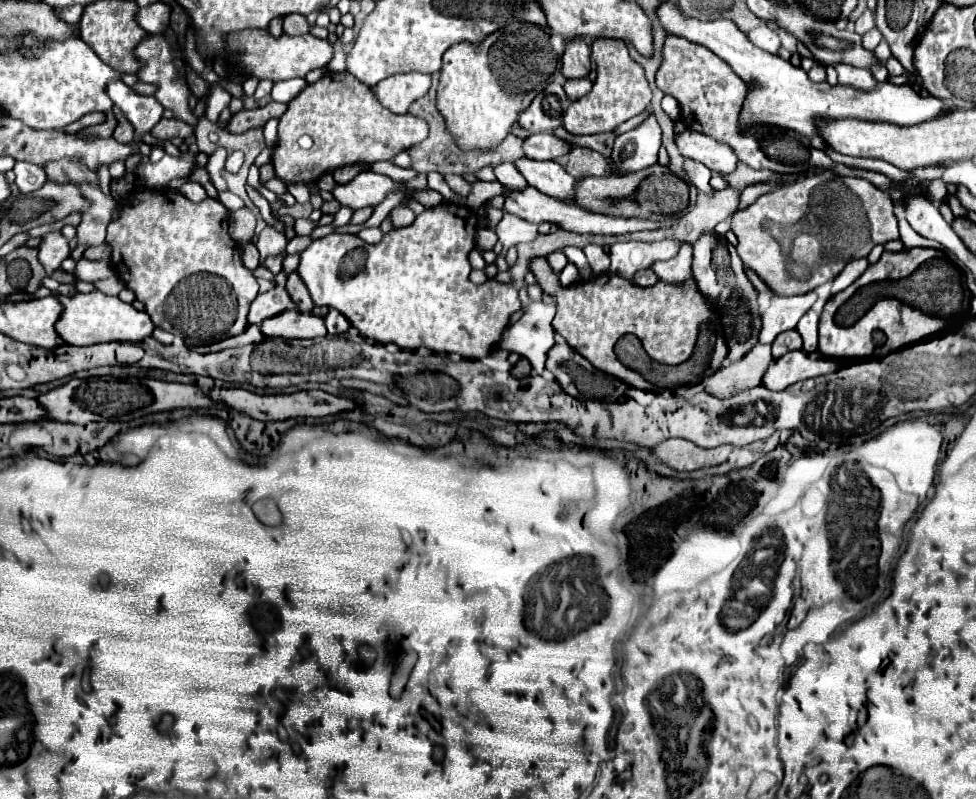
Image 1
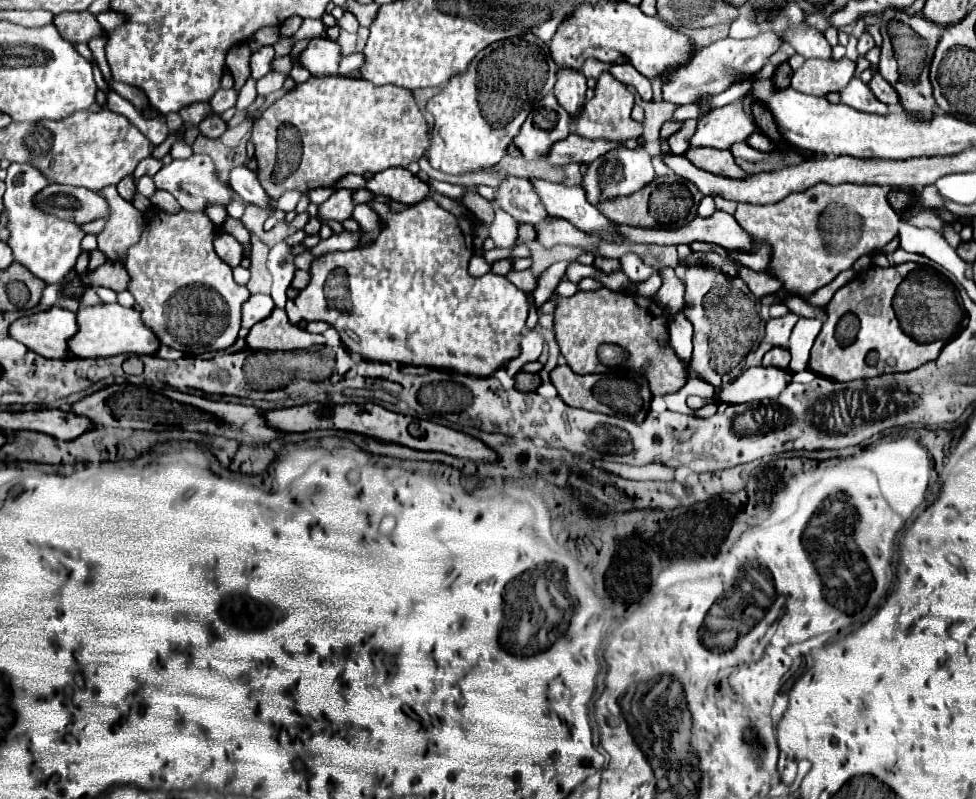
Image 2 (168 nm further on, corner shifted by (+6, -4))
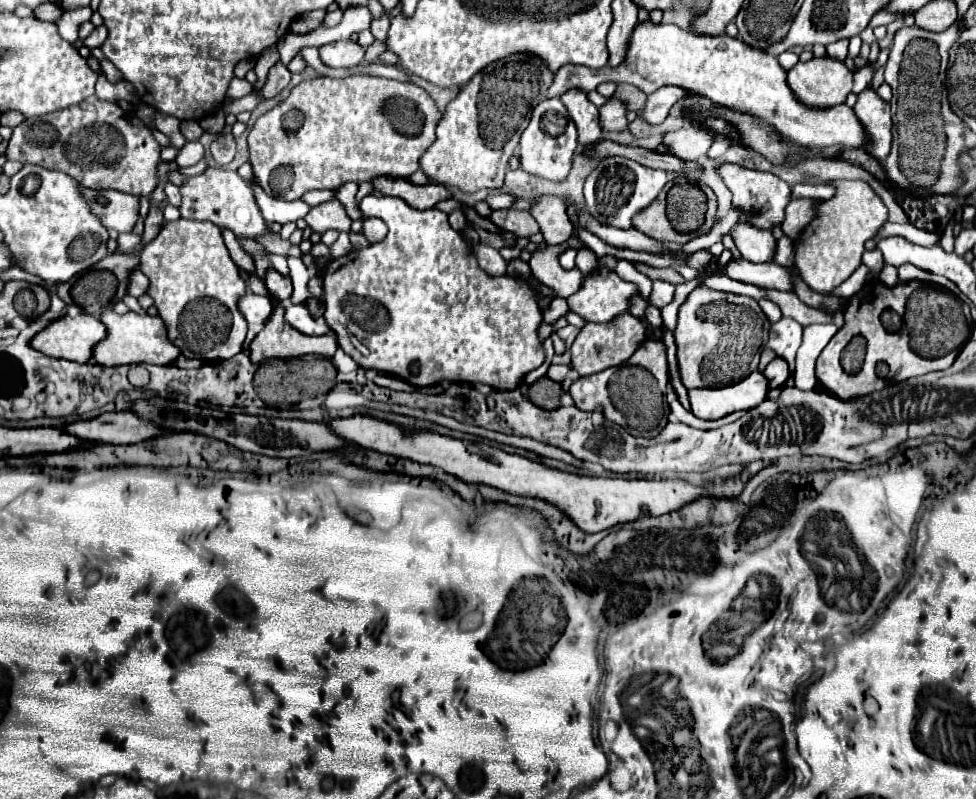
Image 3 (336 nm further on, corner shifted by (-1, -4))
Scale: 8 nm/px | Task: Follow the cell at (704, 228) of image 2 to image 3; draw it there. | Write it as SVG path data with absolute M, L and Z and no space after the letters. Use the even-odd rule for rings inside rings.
M740 221L730 231L736 249L746 261L766 263L772 259L776 249L776 239L768 229L758 229L750 221Z

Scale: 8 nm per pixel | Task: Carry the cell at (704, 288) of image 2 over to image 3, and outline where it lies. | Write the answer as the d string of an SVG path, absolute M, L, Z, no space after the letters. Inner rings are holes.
M698 285L680 307L678 327L674 331L678 367L686 389L726 387L748 377L760 361L764 323L766 317L760 317L754 307L734 303L728 293Z

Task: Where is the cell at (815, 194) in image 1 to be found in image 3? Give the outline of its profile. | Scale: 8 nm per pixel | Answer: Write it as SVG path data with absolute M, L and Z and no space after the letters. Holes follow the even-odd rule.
M828 181L826 185L834 187L836 195L816 203L814 219L794 241L794 267L818 293L830 293L844 283L862 265L864 243L878 239L878 231L888 223L888 207L866 181Z

